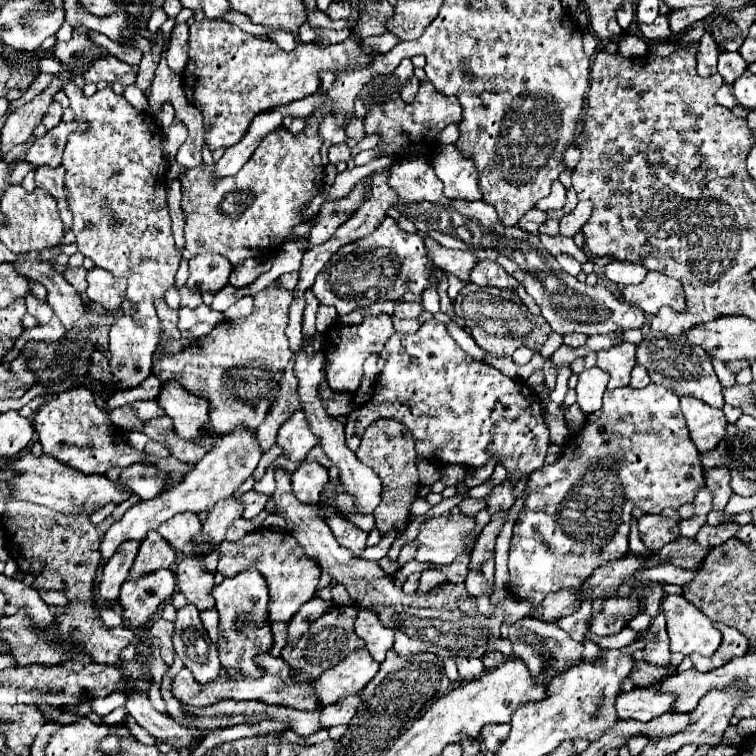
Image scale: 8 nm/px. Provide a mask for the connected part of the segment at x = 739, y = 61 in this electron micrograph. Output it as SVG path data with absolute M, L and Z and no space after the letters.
M721 53L719 55L719 73L727 85L733 85L745 69L747 69L747 63L739 53Z

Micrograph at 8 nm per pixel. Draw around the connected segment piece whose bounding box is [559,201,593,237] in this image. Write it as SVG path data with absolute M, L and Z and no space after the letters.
M579 201L577 207L575 207L569 215L565 215L565 217L561 219L559 233L561 233L563 237L573 237L573 235L583 227L583 223L589 219L591 207L593 207L591 201Z

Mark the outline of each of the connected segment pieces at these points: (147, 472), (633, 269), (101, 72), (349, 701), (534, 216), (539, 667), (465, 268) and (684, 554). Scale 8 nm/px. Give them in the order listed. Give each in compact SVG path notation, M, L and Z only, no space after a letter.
M131 465L129 469L121 471L119 483L133 489L133 493L137 493L141 499L153 499L163 491L163 479L161 475L153 477L155 473L157 469L153 465Z
M611 261L605 267L605 277L615 285L637 285L645 279L647 269L629 261Z
M113 55L101 57L95 63L91 63L91 67L83 73L85 83L99 83L99 81L107 81L107 83L121 83L121 85L133 85L137 77L137 65L129 65L125 61L119 61Z
M349 695L339 703L327 705L321 709L321 729L331 729L337 725L345 725L355 717L359 705L359 695Z
M531 209L531 211L527 211L527 213L521 217L521 221L519 221L517 225L519 225L521 229L529 231L529 233L537 233L539 225L543 225L545 221L547 221L547 213L545 213L545 211Z
M525 617L517 623L513 623L509 627L509 641L513 643L515 655L527 663L527 667L535 679L541 679L543 671L549 667L553 667L557 673L567 671L571 665L575 665L581 659L581 651L583 651L581 643L573 641L557 623L539 621L533 617Z
M421 233L421 237L425 239L425 245L431 253L433 263L443 269L445 273L453 273L457 275L461 281L469 281L471 271L477 267L477 257L475 253L469 251L453 251L453 249L445 249L441 247L435 239L431 239L427 233Z
M677 537L677 541L665 545L661 551L651 553L651 555L657 555L661 561L673 563L683 569L695 569L701 565L701 561L707 557L707 553L709 553L709 549L701 549L697 545L697 541L687 539L687 537Z

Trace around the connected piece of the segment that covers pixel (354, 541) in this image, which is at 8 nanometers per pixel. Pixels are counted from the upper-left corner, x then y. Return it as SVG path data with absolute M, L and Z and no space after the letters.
M333 515L329 519L325 519L327 525L331 527L335 539L339 545L343 545L345 549L349 549L353 553L353 557L361 557L363 549L367 547L367 537L365 537L365 531L361 531L359 527L355 527L353 523L345 521L341 515Z

